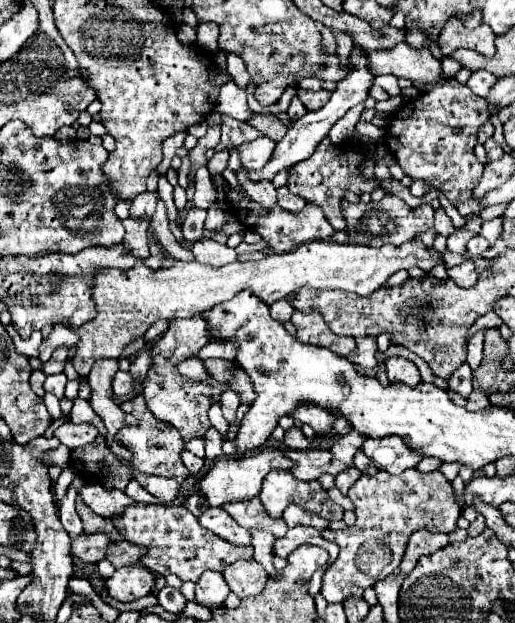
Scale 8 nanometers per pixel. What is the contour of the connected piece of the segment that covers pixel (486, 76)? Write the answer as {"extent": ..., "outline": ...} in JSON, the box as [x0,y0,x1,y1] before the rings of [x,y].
{"extent":[467,70,497,98],"outline":[[[479,70],[479,72],[473,72],[473,76],[469,78],[467,86],[473,90],[473,94],[477,96],[483,96],[487,98],[491,86],[497,82],[497,78],[491,74],[491,72],[485,72],[485,70]]]}

